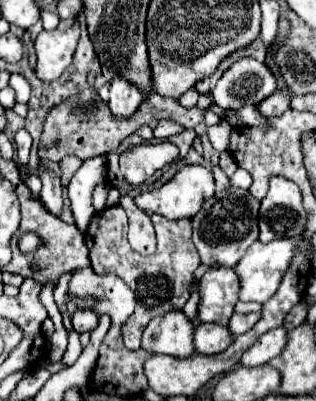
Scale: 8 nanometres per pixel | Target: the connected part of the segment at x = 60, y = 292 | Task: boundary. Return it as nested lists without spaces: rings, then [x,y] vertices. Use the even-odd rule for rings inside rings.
[[[72,273],[62,274],[53,291],[55,303],[62,314],[63,324],[66,329],[72,329],[71,318],[68,316],[66,308],[66,302],[68,300],[68,283],[70,282],[71,278]]]

